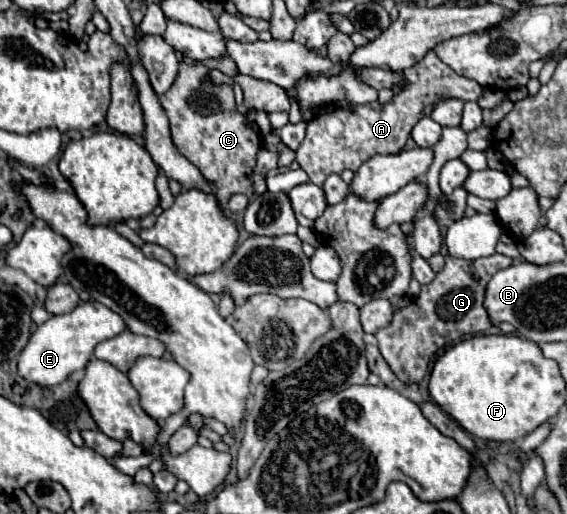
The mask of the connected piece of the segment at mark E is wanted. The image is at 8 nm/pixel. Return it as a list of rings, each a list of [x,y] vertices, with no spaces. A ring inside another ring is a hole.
[[[80,302],[74,310],[52,316],[36,328],[28,346],[22,350],[18,358],[18,374],[40,386],[56,386],[64,382],[72,372],[86,368],[98,342],[114,338],[124,330],[126,322],[122,320],[122,316],[112,312],[102,302]]]

